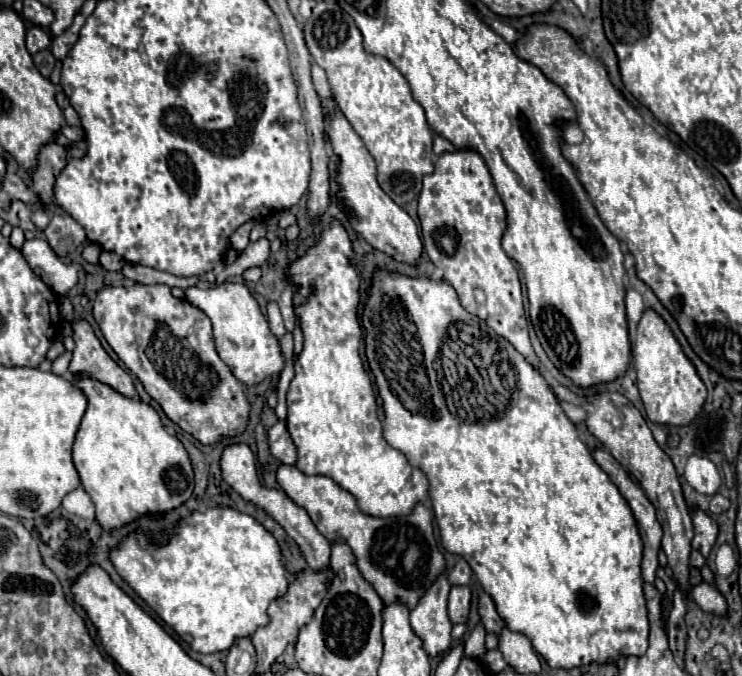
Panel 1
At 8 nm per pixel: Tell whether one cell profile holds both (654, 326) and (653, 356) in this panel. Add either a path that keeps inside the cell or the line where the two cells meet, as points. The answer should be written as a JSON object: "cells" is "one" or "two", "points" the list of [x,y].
{"cells":"one","points":[[659,341]]}

